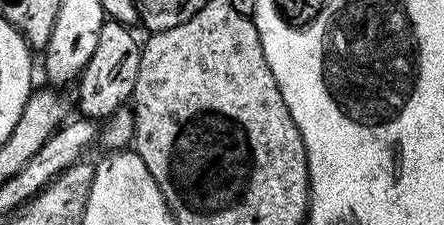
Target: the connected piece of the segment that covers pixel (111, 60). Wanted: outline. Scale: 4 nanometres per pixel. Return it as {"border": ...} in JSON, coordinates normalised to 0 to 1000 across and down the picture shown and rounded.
{"border":[[[236,84],[230,133],[221,133],[221,209],[212,218],[212,240],[203,240],[203,276],[180,320],[169,360],[171,462],[180,476],[178,511],[191,533],[214,533],[232,542],[252,516],[264,484],[277,476],[295,449],[302,364],[311,364],[311,293],[315,289],[318,182],[306,182],[306,160],[295,120],[286,107],[270,107],[264,89]]]}

